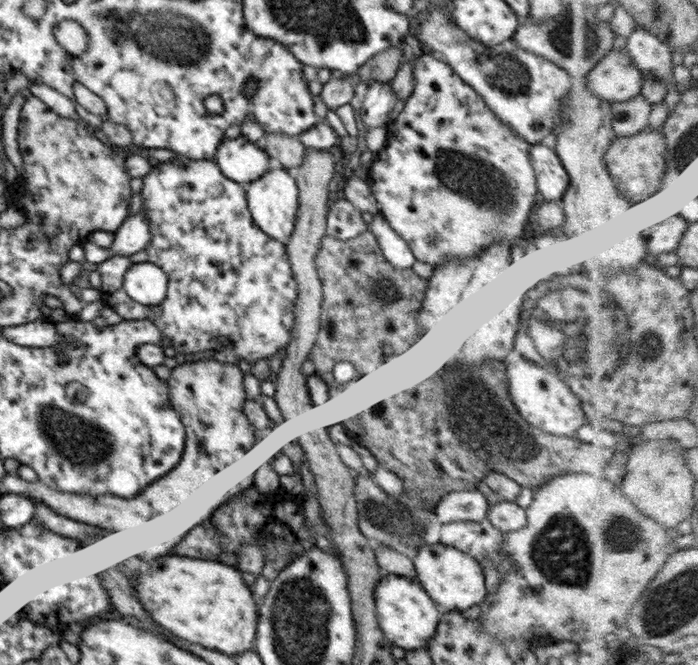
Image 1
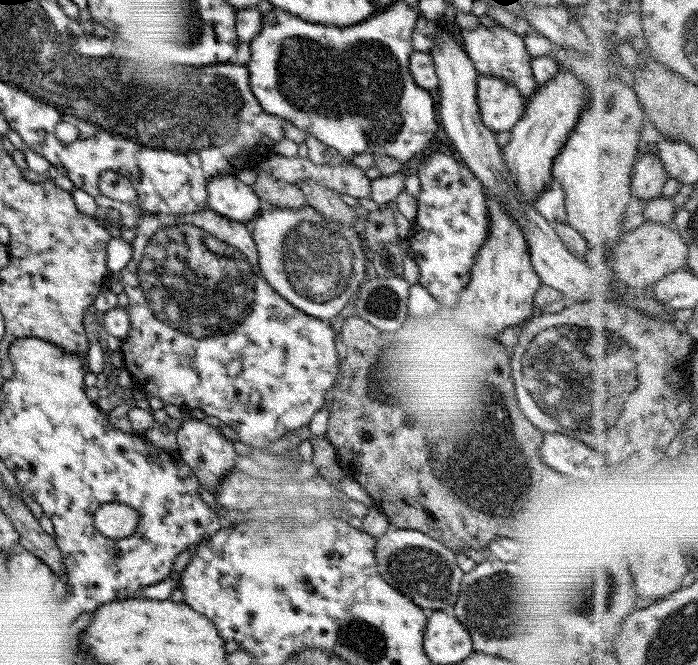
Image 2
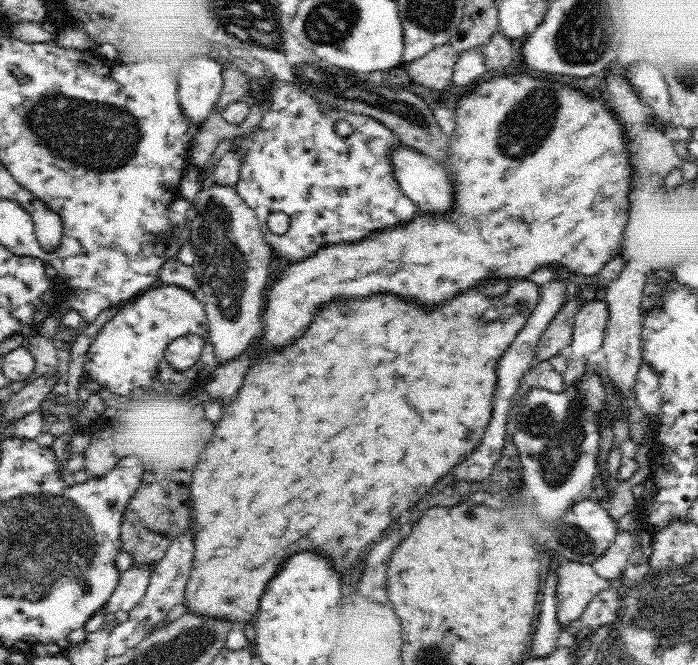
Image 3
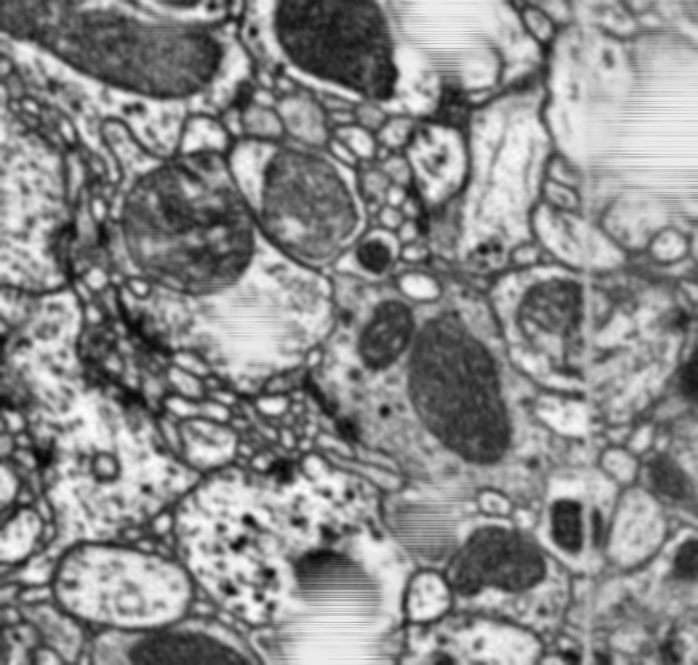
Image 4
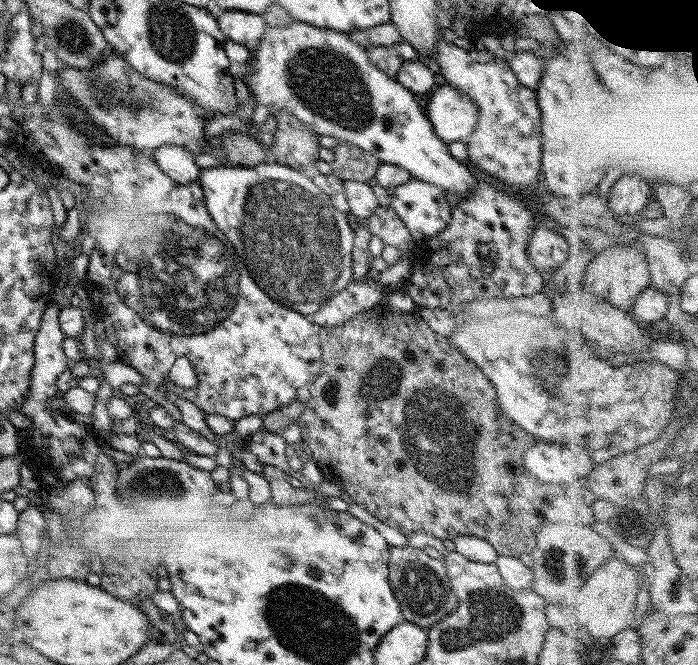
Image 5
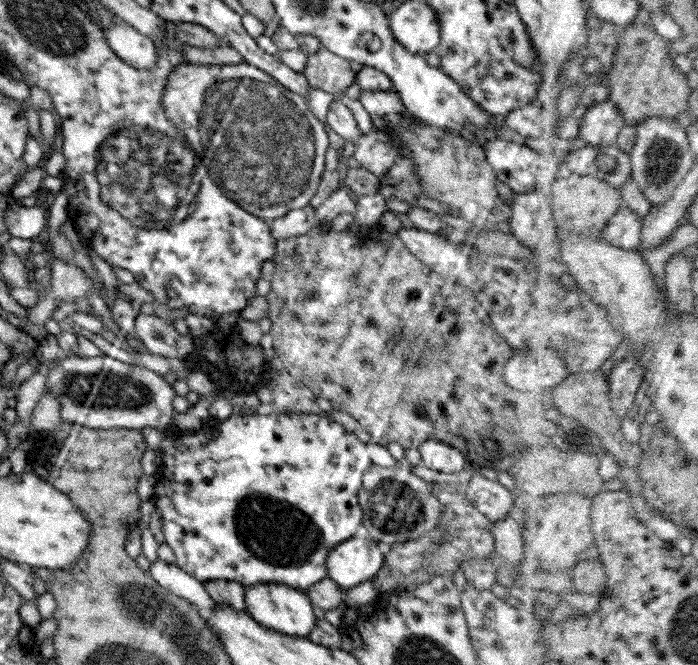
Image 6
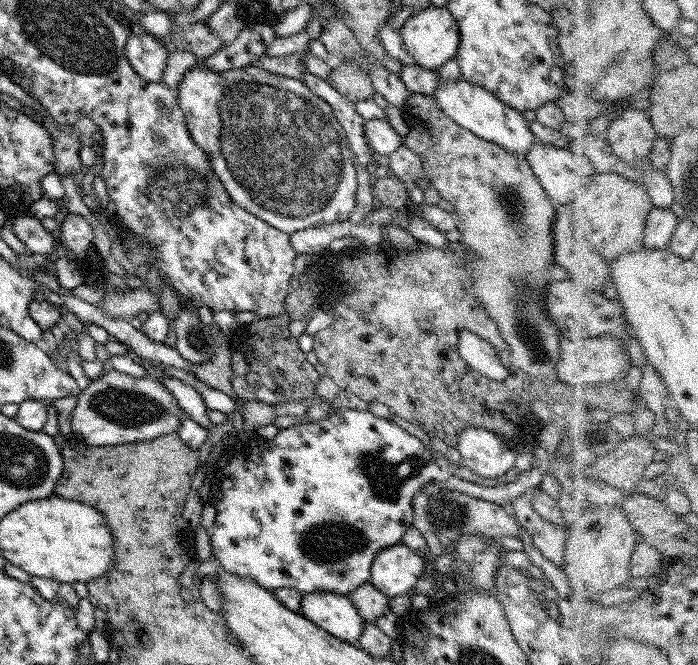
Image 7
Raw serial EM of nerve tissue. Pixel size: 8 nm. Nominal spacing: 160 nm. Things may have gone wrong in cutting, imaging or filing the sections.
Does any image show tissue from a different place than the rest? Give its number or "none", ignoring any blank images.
3

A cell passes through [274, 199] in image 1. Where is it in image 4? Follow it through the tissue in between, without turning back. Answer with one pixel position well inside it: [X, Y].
[311, 203]

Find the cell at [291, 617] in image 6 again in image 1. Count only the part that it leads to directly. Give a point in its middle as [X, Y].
[306, 637]

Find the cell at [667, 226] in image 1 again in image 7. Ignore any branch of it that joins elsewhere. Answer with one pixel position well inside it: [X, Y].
[661, 227]

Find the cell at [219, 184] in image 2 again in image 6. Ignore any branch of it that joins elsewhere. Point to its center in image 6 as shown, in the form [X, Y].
[138, 51]

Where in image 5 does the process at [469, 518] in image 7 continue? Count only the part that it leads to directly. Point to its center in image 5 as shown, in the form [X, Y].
[421, 584]

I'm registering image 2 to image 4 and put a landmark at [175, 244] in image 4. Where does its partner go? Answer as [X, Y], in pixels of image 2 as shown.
[186, 296]

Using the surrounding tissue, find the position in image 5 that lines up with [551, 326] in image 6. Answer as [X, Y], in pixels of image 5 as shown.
[583, 414]

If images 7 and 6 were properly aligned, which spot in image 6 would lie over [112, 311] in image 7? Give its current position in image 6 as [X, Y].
[74, 296]

